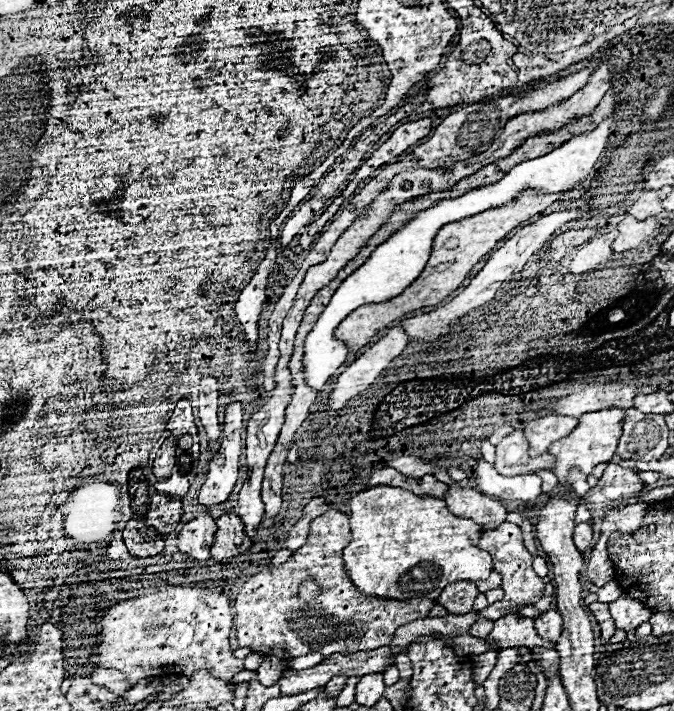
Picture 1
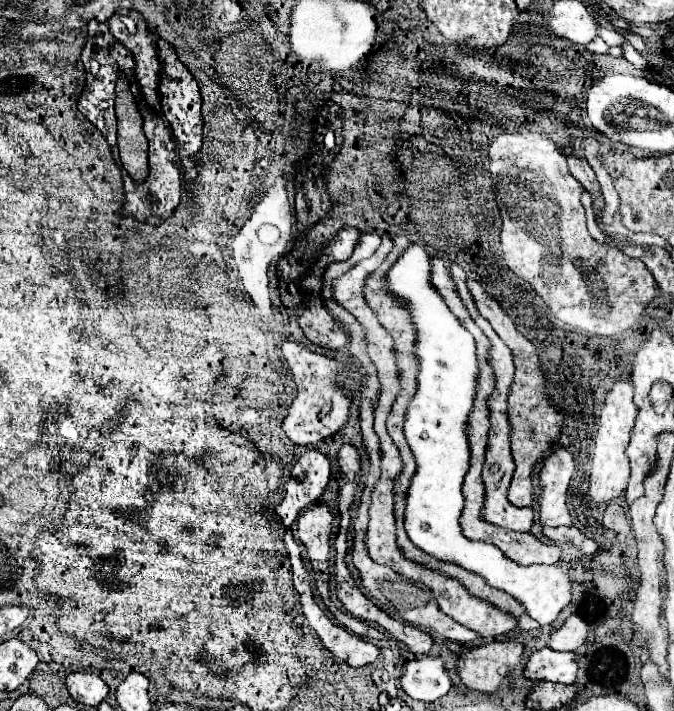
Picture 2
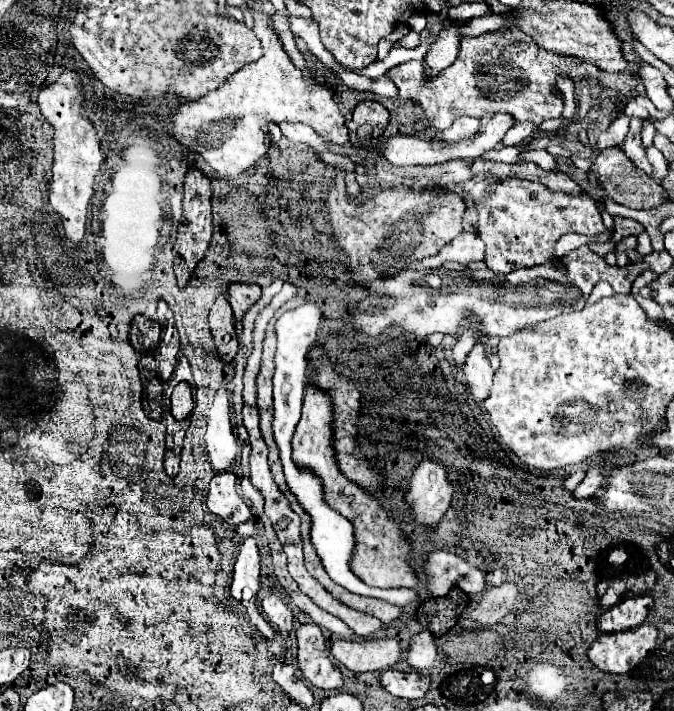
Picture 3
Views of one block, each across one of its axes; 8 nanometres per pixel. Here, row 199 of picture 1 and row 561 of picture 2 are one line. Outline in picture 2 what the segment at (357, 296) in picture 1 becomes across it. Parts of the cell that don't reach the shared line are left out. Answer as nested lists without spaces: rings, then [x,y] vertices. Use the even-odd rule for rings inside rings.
[[[412,244],[386,276],[390,294],[406,304],[418,330],[418,392],[406,410],[404,422],[404,434],[418,466],[416,476],[412,478],[412,484],[408,488],[406,532],[420,550],[440,560],[460,564],[474,574],[480,574],[490,586],[518,598],[530,618],[534,618],[538,624],[550,626],[558,618],[562,608],[566,608],[572,600],[574,580],[570,578],[570,574],[556,564],[520,566],[514,560],[506,558],[502,550],[498,550],[498,546],[482,540],[470,540],[462,534],[462,482],[470,468],[468,418],[474,408],[480,370],[474,336],[458,322],[452,310],[446,308],[444,298],[430,282],[430,258],[432,256],[422,246]]]

